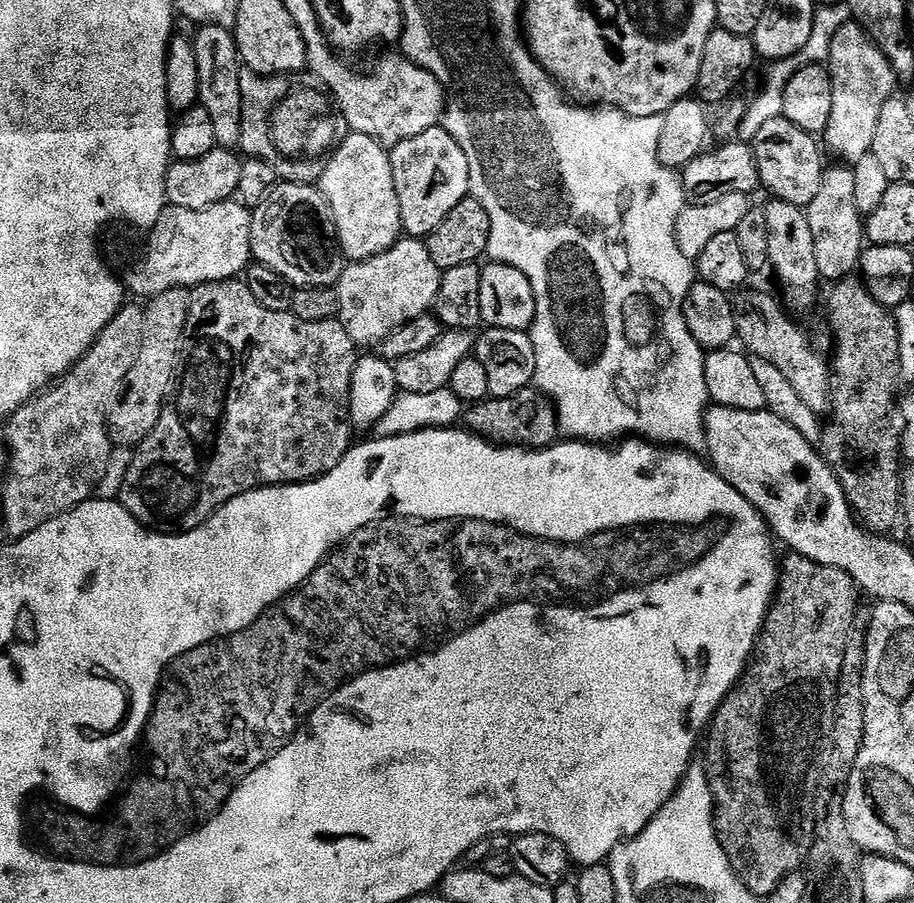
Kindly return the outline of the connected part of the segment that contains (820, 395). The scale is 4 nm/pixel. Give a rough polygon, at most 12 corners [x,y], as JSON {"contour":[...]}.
{"contour":[[770,294],[736,304],[745,351],[831,411],[831,369]]}

